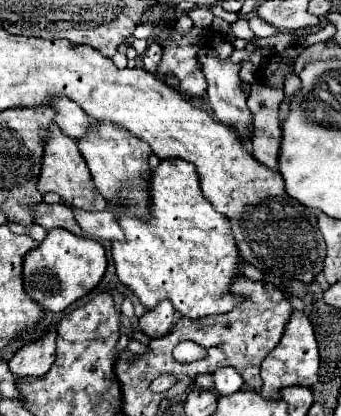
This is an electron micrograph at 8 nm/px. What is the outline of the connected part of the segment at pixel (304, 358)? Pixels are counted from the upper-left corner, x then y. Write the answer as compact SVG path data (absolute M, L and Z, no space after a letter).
M293 309L281 341L261 363L261 379L263 379L261 395L265 399L279 399L279 391L289 385L311 387L313 383L317 383L317 379L319 379L319 349L317 349L311 321L305 317L303 311Z

